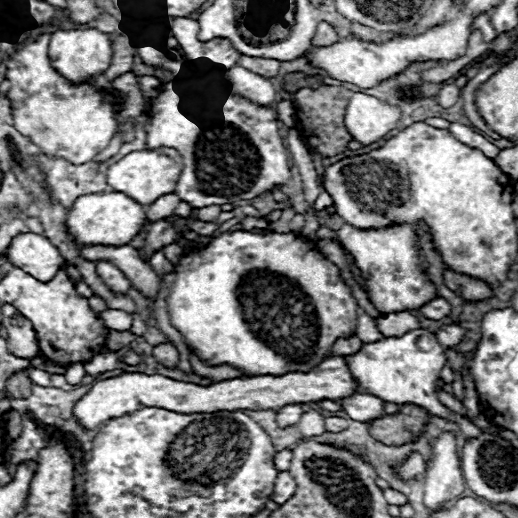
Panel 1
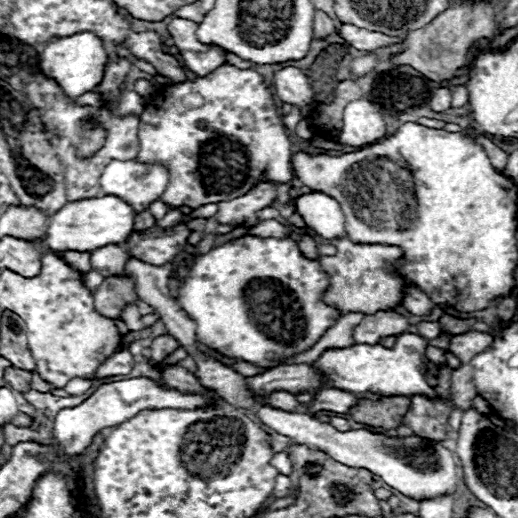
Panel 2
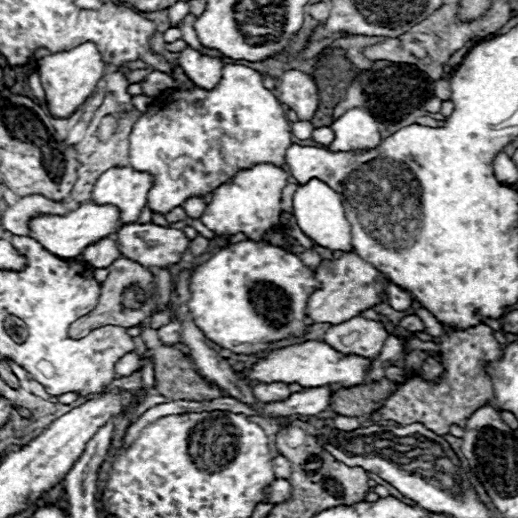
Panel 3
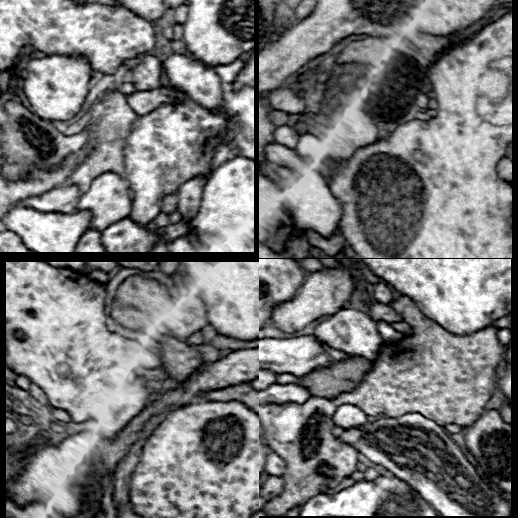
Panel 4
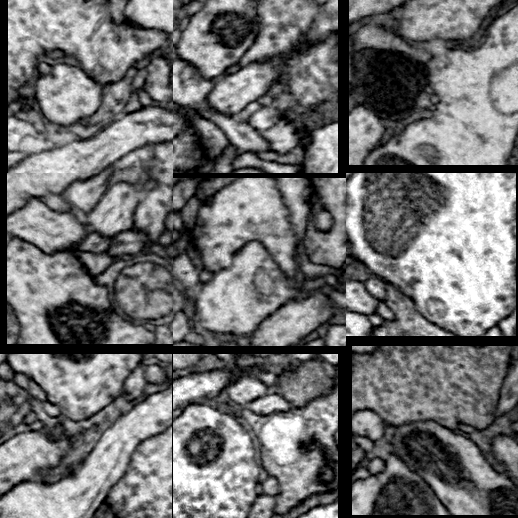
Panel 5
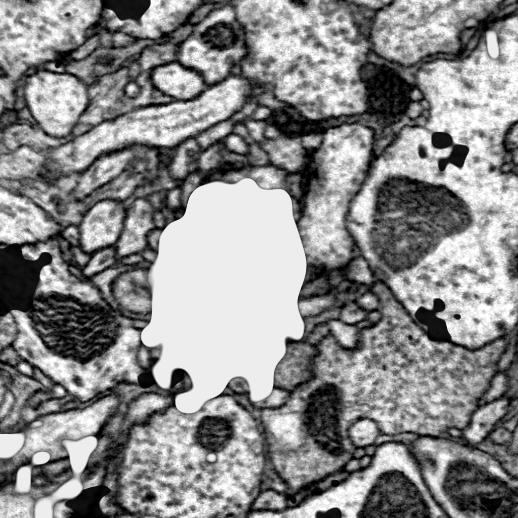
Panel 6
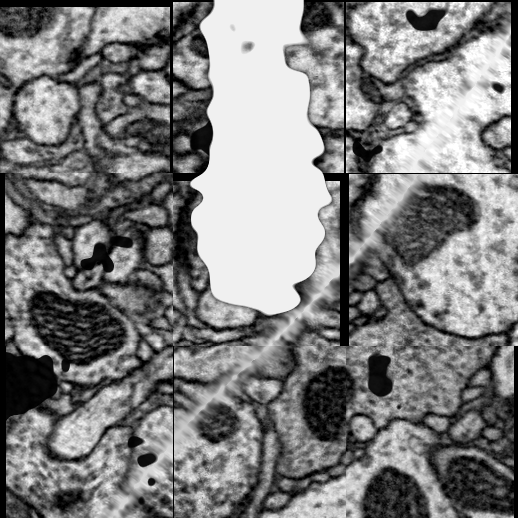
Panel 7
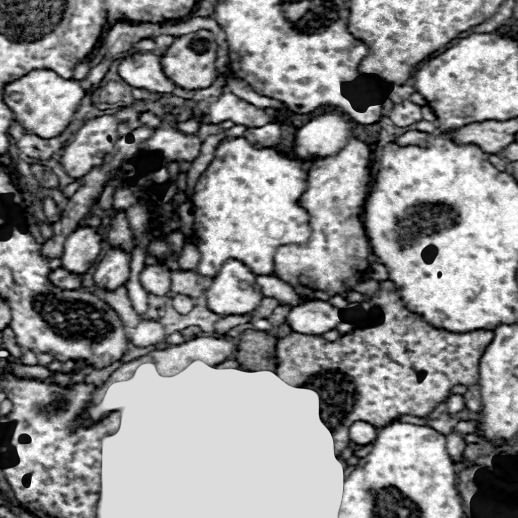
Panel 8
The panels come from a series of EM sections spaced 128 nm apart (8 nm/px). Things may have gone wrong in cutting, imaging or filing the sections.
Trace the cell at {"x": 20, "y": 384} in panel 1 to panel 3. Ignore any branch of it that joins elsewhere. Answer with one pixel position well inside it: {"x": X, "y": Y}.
{"x": 5, "y": 371}

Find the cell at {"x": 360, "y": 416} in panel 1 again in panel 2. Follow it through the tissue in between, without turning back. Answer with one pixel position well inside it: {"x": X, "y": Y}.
{"x": 329, "y": 399}

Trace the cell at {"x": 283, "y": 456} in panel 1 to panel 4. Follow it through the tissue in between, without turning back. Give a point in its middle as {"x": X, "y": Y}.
{"x": 274, "y": 466}

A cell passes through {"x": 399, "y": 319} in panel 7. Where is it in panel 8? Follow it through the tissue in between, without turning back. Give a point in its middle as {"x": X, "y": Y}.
{"x": 399, "y": 366}

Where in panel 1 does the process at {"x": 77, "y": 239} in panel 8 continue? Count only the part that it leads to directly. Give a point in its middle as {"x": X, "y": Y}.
{"x": 145, "y": 176}

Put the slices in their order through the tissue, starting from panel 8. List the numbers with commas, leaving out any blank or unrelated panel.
8, 7, 6, 5, 4, 3, 2, 1

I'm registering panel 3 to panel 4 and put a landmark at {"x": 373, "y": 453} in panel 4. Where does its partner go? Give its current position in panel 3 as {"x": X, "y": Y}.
{"x": 378, "y": 460}

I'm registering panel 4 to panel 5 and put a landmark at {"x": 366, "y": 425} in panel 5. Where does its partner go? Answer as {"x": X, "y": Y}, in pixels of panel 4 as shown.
{"x": 355, "y": 422}

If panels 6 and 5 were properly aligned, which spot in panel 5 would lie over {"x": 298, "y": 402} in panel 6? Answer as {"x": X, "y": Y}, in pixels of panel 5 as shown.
{"x": 290, "y": 411}

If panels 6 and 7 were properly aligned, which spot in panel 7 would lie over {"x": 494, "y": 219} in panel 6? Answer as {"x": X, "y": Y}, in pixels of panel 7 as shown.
{"x": 501, "y": 216}

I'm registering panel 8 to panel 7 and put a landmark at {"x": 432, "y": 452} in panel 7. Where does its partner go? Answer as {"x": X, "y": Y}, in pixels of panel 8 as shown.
{"x": 433, "y": 457}

